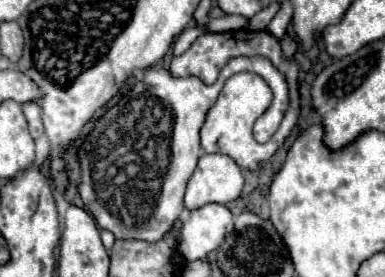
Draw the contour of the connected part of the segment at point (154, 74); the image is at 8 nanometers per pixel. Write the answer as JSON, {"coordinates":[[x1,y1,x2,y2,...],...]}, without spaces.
{"coordinates":[[232,58,220,72,218,80,212,86,206,86,198,78,172,78,168,70,162,68,148,68,144,72,144,82,128,90,120,96,120,100,106,110,106,114,96,122,94,130,84,138,80,144,80,168,82,168,82,184,80,184,80,196,84,202,84,208,94,216,96,224,102,230,112,232,116,238,136,238,146,242,160,240,178,220,178,216,184,210,184,188,188,178,192,176,198,158,202,156,200,148,200,128,204,124,204,114,208,108,216,102,220,88,232,74,240,72,252,72,264,78,264,82,272,88,272,104,262,114,262,118,254,124,254,138,258,142,268,142,276,128,280,126,280,120,288,108,288,86,284,76,270,64,266,58]]}

